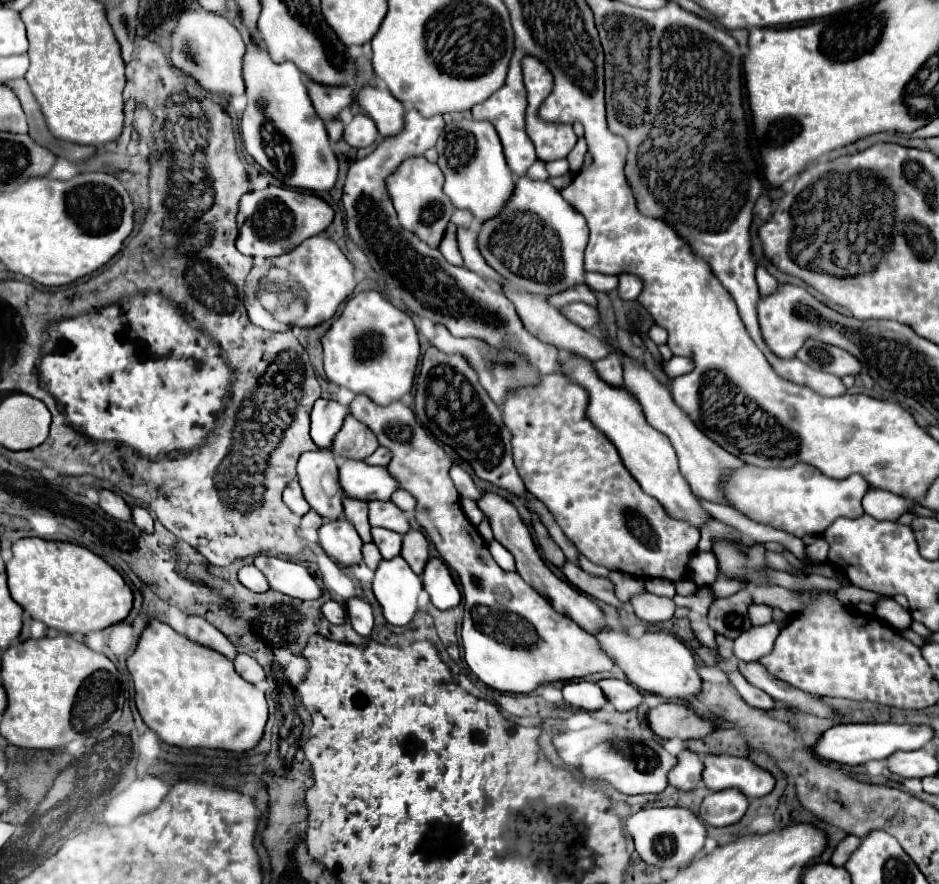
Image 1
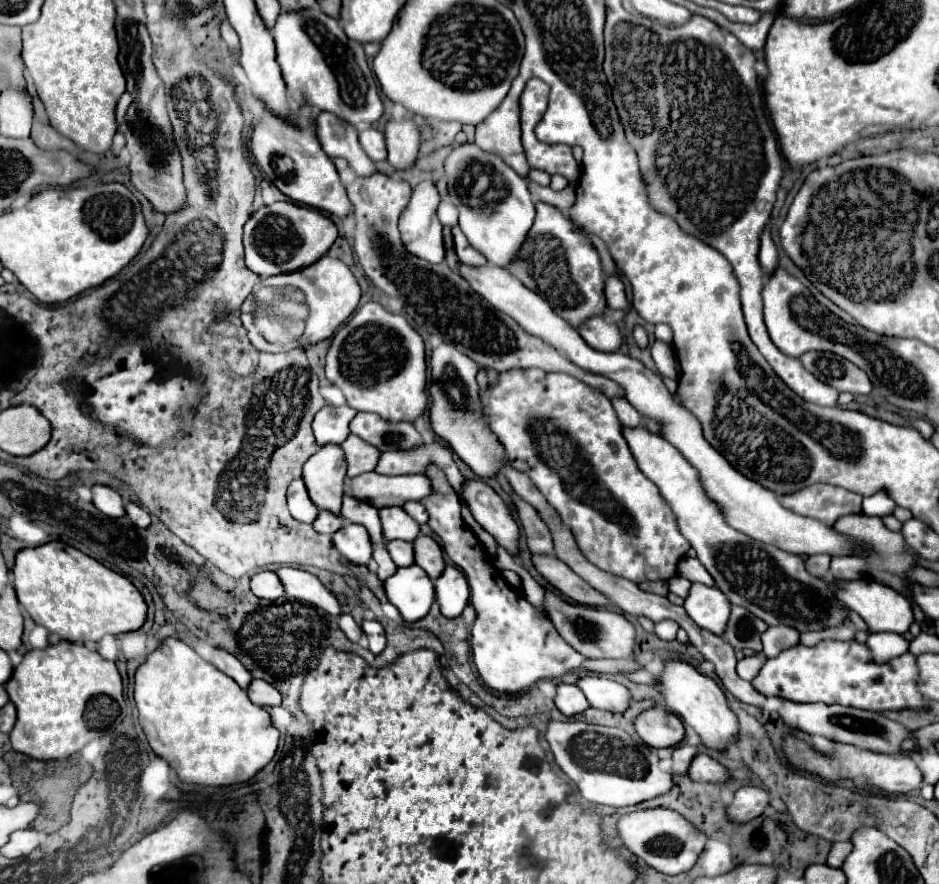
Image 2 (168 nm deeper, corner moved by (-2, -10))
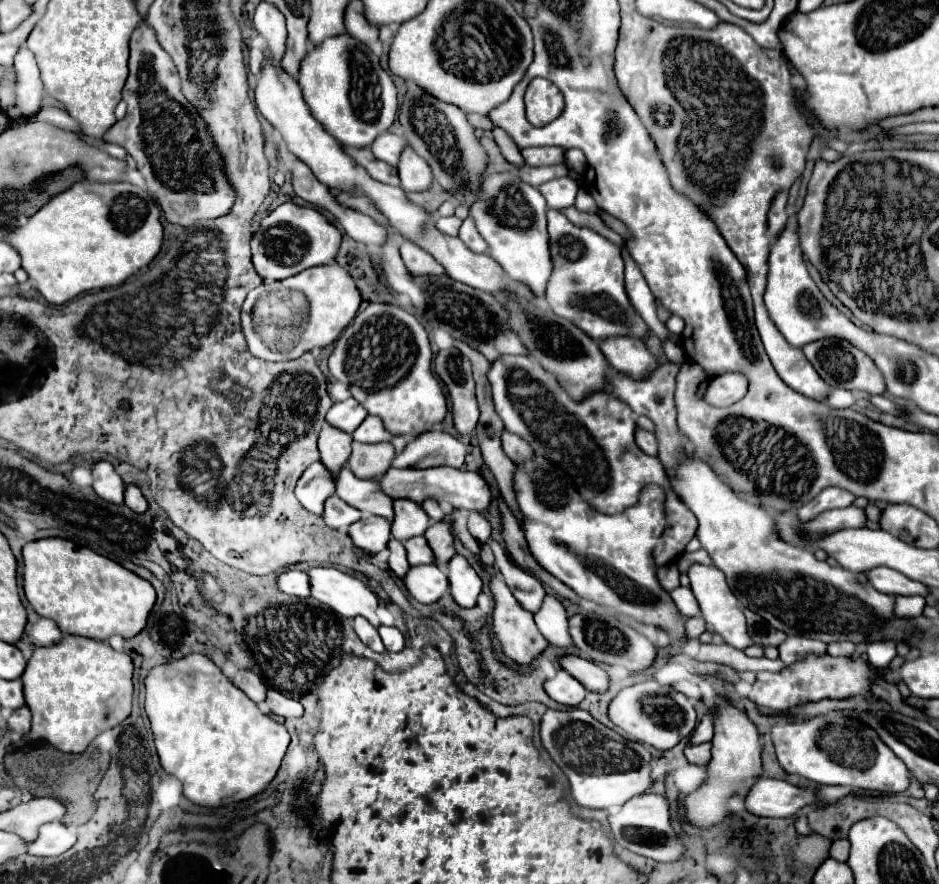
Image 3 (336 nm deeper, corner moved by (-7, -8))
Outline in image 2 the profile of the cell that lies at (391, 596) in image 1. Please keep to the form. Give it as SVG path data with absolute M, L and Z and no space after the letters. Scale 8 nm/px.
M420 566L398 568L394 576L384 582L388 600L400 610L406 622L424 618L434 602L434 584Z

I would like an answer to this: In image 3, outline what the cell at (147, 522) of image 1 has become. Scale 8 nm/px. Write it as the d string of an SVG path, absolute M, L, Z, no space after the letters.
M127 486L127 490L125 490L125 504L133 510L133 512L137 512L137 514L145 514L147 512L147 500L145 500L145 496L141 494L141 490L137 488L137 486Z

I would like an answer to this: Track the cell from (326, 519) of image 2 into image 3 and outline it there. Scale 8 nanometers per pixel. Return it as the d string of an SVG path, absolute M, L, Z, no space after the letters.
M331 496L329 500L325 500L325 512L323 512L323 520L329 528L347 528L353 522L357 522L361 518L361 514L357 512L357 508L351 508L349 504L345 504L343 500L339 500L339 496Z

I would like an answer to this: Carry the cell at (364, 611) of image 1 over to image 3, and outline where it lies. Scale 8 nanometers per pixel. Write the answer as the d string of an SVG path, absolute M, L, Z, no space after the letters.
M379 626L379 636L381 636L387 652L401 652L401 650L403 650L405 640L403 640L403 634L401 634L397 628Z

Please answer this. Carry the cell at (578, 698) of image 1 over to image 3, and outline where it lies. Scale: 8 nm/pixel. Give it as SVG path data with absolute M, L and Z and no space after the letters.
M559 670L555 678L545 682L545 692L563 706L579 706L579 702L583 702L583 698L587 696L587 690L583 688L583 684L579 684L565 670Z

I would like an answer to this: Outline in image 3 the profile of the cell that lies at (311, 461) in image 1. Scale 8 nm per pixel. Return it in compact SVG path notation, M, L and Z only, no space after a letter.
M329 424L323 426L319 436L319 452L321 452L321 464L331 472L331 476L339 476L339 470L347 464L351 456L351 434L339 432L337 428L331 428Z

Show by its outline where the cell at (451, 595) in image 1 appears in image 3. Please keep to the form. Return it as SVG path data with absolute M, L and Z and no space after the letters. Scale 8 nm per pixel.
M455 554L449 560L447 578L449 578L449 590L451 590L453 600L461 608L473 608L475 600L481 592L483 582L481 582L479 574L469 566L469 562L463 556Z

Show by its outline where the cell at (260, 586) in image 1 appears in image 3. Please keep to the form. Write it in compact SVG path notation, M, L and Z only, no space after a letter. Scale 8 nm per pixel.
M285 570L277 576L277 586L281 592L295 596L295 598L307 598L309 586L307 586L307 574L299 570Z

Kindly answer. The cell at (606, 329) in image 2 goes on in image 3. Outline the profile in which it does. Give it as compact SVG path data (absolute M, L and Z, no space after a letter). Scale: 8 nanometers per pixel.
M609 336L599 342L599 348L607 362L619 372L631 372L633 376L645 376L657 368L655 356L647 350L641 338Z

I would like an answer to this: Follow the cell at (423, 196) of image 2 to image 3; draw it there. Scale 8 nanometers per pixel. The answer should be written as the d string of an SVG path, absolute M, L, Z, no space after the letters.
M413 240L403 242L401 258L403 258L405 266L411 268L411 274L433 274L433 276L445 274L445 268Z

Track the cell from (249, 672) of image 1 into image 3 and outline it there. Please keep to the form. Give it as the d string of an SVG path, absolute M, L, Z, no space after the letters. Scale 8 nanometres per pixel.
M275 688L267 690L265 708L277 716L301 716L303 714L303 706L293 696L279 692Z

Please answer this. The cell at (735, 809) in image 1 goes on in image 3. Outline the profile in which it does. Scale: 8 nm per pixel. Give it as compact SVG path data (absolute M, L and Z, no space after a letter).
M759 778L745 796L745 808L751 814L769 818L795 816L813 802L815 794L811 790L775 778Z

